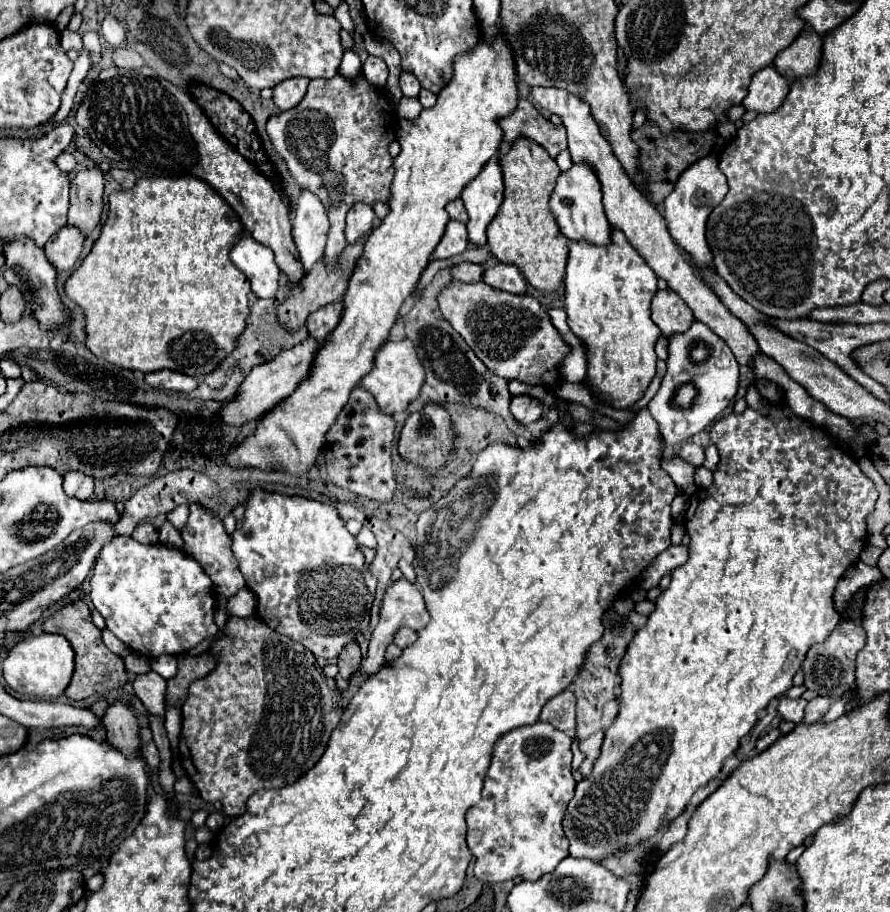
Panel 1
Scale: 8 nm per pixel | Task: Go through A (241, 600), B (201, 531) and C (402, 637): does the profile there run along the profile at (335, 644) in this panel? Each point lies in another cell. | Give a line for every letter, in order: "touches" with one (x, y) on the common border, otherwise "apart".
A: touches (254, 597)
B: touches (237, 561)
C: apart

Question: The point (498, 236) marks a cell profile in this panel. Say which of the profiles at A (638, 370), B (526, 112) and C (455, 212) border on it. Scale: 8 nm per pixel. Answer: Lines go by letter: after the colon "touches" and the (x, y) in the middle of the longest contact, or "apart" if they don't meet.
A: touches (565, 265)
B: touches (535, 142)
C: apart

